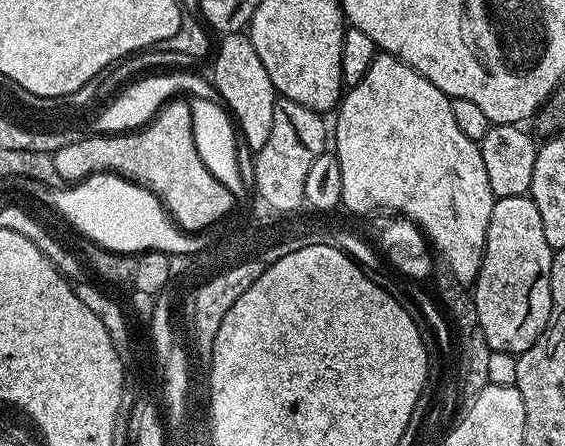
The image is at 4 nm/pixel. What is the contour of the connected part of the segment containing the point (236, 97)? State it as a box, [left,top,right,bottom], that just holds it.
[211,32,279,154]

